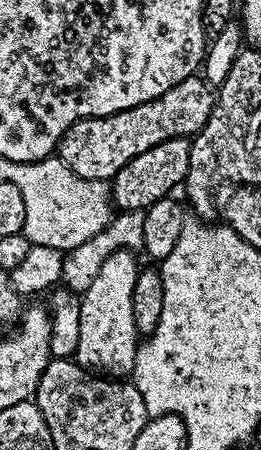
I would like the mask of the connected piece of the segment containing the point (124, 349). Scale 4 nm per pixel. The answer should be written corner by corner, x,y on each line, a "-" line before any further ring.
131,249
115,250
110,256
104,258
102,268
92,277
92,282
82,292
80,298
80,327
78,328
78,348
74,360
83,370
90,370
97,376
109,380
124,380
129,377
136,363
138,349
138,331
134,324
134,280
138,273
136,258
131,254

